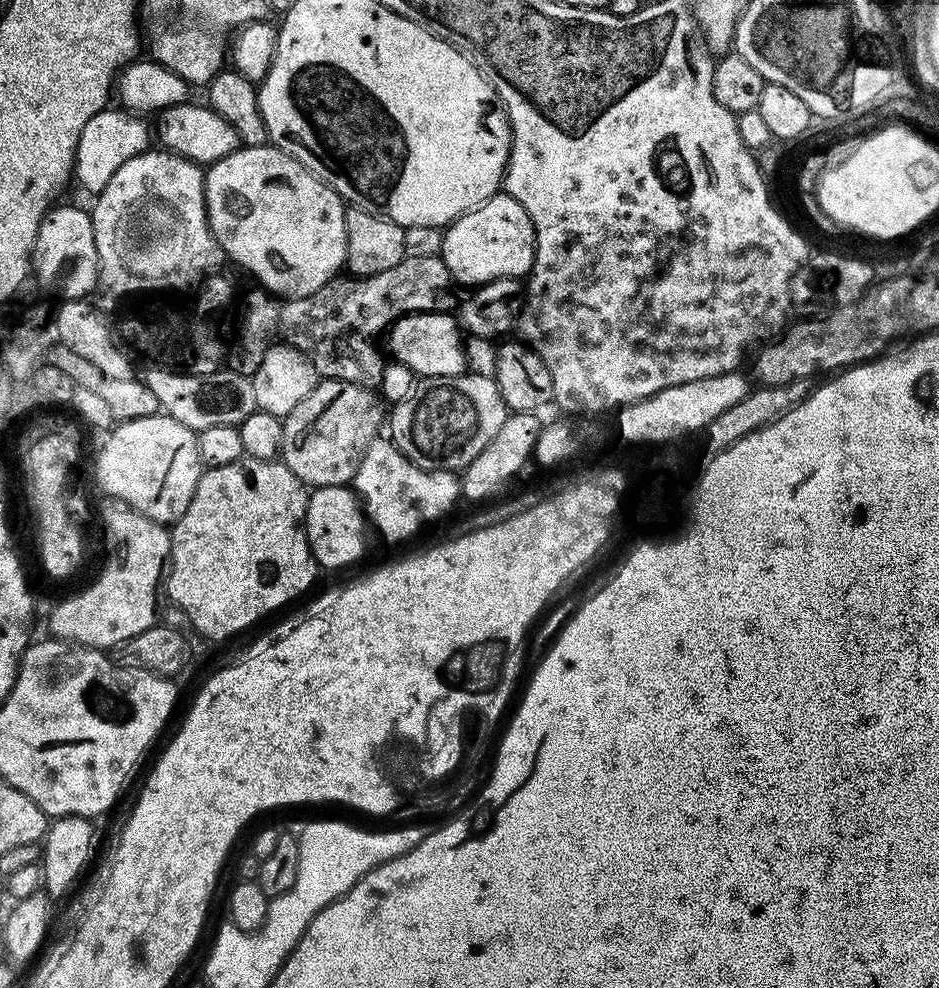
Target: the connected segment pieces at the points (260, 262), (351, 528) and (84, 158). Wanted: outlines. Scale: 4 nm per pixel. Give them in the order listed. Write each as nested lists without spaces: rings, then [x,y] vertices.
[[[241,146],[228,156],[222,157],[221,160],[207,165],[204,174],[204,208],[208,211],[209,230],[213,232],[214,238],[221,244],[222,250],[225,251],[227,259],[232,264],[234,262],[238,267],[245,268],[264,287],[261,289],[280,298],[301,298],[300,296],[311,298],[334,279],[339,268],[345,267],[348,258],[346,254],[346,222],[344,221],[345,207],[345,201],[341,200],[340,195],[330,185],[324,184],[310,169],[302,166],[293,156],[275,146]]]
[[[326,486],[315,489],[308,498],[308,512],[305,514],[302,527],[308,538],[308,546],[317,565],[324,568],[344,568],[352,564],[364,552],[364,524],[366,528],[366,513],[358,499],[357,493],[348,486]]]
[[[109,106],[90,118],[79,136],[75,152],[73,175],[91,194],[98,194],[114,176],[118,168],[142,152],[149,151],[152,139],[151,125],[145,117],[129,109]]]

